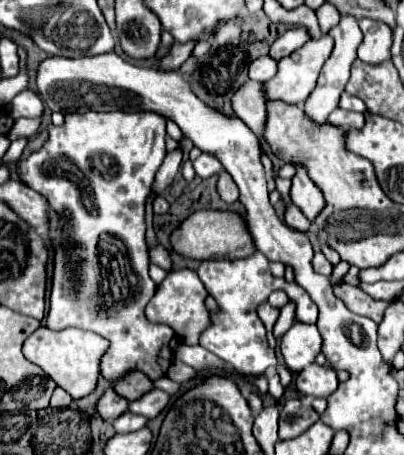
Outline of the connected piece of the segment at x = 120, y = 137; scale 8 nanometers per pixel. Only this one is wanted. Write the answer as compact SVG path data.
M88 111L84 115L66 117L66 123L62 127L50 125L48 131L50 137L44 143L44 147L32 153L28 159L18 161L20 179L34 191L42 193L48 199L52 211L50 237L56 247L54 247L54 281L46 327L54 331L64 327L78 327L108 339L110 349L102 357L100 369L110 383L116 383L116 379L126 375L128 371L142 371L152 381L156 381L166 375L168 367L174 361L174 353L170 349L170 339L174 331L182 343L198 345L202 331L210 327L210 311L204 305L208 291L202 285L196 271L180 269L168 273L162 285L158 285L158 291L156 283L148 275L150 255L146 245L148 225L144 219L144 205L146 197L150 195L154 175L162 165L162 159L166 157L164 145L166 117L154 111L134 111L134 113Z

